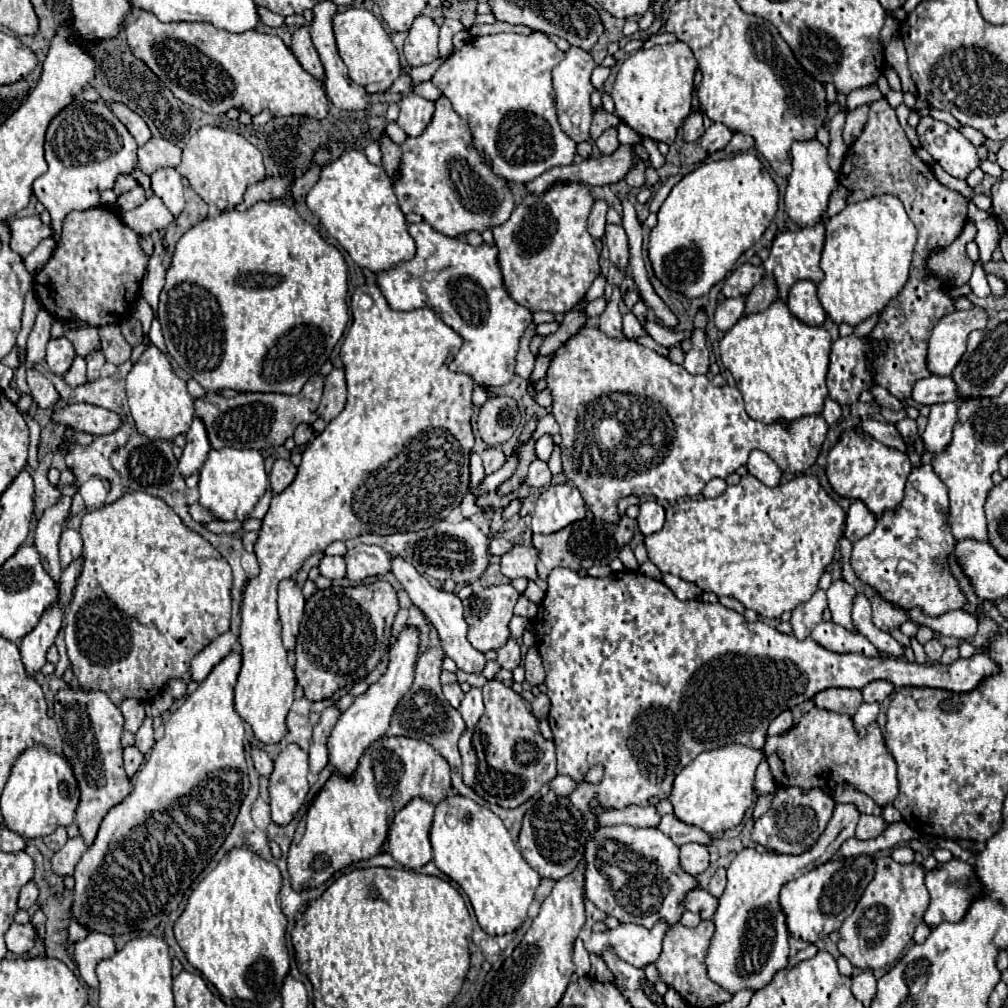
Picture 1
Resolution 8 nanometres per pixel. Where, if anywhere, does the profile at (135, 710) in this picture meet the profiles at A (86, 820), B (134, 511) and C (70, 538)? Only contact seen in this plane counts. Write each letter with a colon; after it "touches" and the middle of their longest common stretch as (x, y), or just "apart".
A: touches (123, 718)
B: touches (135, 699)
C: apart

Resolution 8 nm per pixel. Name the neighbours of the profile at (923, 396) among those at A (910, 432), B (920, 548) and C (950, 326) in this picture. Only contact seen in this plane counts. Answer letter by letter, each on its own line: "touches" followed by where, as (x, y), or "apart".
A: apart
B: touches (943, 402)
C: touches (939, 375)

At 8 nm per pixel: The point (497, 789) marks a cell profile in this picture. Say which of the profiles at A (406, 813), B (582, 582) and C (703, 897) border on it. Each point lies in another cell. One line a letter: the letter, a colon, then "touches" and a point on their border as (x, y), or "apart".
A: apart
B: touches (555, 755)
C: apart

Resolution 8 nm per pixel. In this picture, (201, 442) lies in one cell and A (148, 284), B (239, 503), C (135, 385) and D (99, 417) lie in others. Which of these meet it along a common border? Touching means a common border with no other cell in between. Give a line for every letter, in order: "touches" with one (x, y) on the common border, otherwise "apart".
A: apart
B: touches (205, 460)
C: touches (190, 425)
D: apart

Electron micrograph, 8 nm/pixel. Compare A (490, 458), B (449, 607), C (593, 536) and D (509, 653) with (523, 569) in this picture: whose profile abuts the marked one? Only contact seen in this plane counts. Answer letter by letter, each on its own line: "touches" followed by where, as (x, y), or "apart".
A: apart
B: apart
C: touches (535, 564)
D: apart

